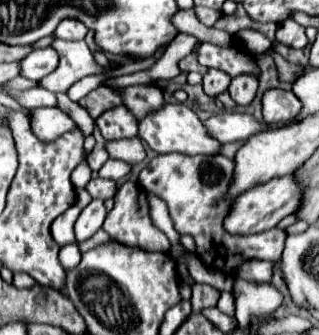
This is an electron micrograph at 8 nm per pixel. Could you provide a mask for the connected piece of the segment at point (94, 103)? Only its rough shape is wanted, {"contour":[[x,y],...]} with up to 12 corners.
{"contour":[[96,87],[80,105],[92,119],[124,103],[116,87]]}

